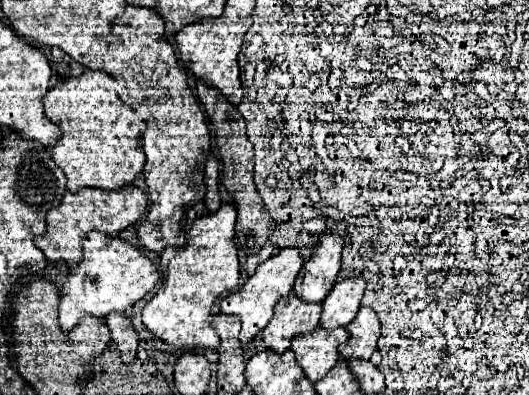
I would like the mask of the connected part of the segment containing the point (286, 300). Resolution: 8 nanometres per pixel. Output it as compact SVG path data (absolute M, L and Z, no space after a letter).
M295 293L283 297L273 309L273 319L263 329L265 345L275 353L287 351L295 335L315 329L319 325L319 315L321 315L321 303L313 305L301 301Z

